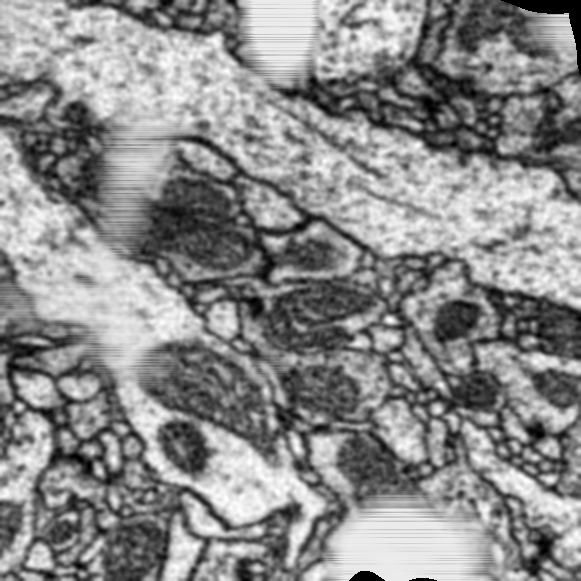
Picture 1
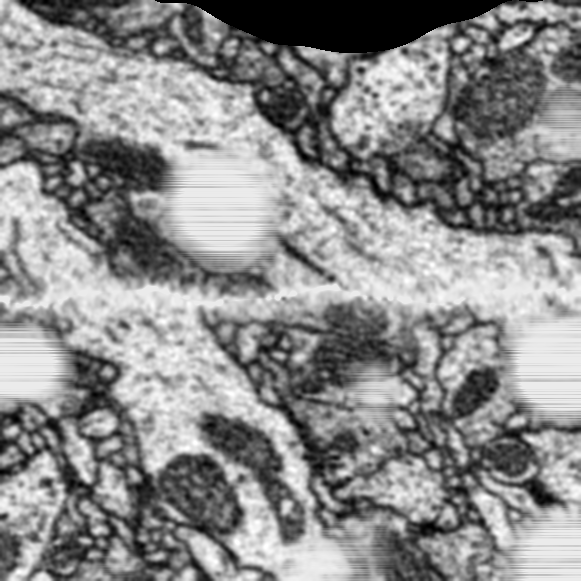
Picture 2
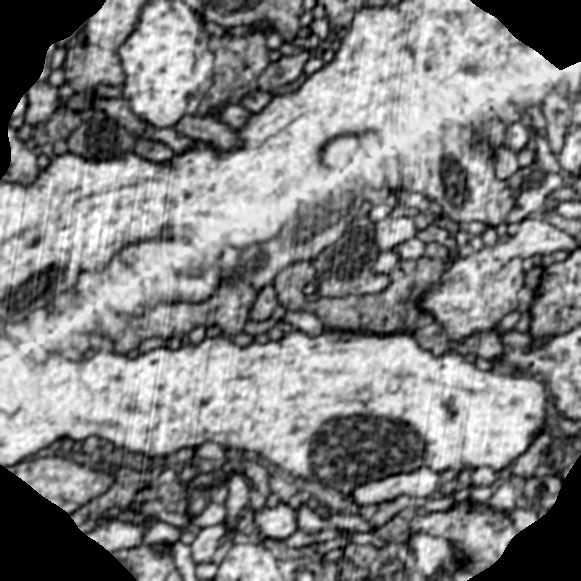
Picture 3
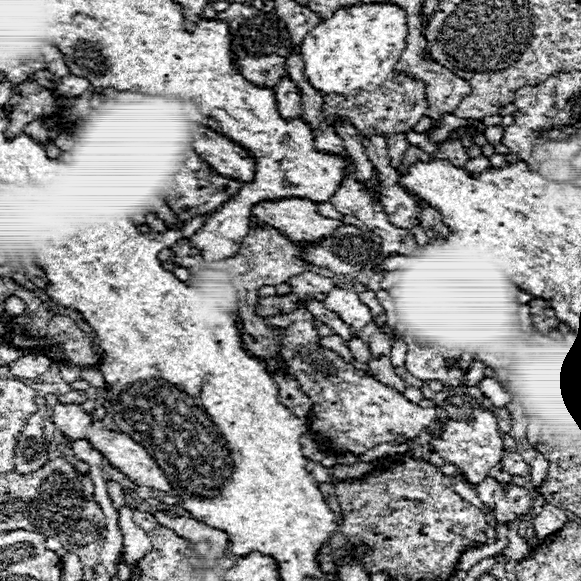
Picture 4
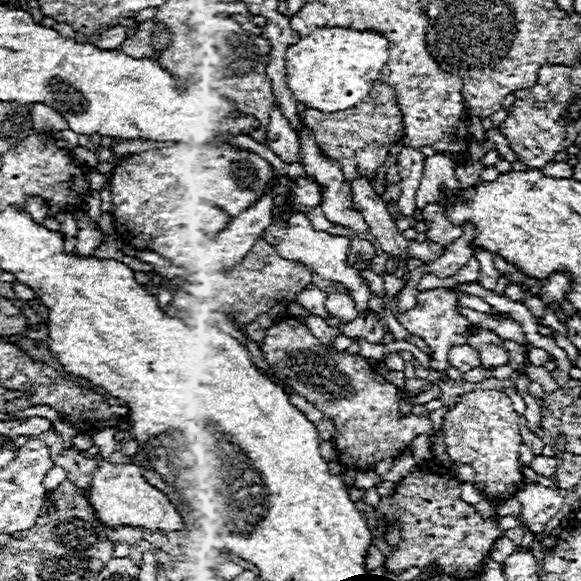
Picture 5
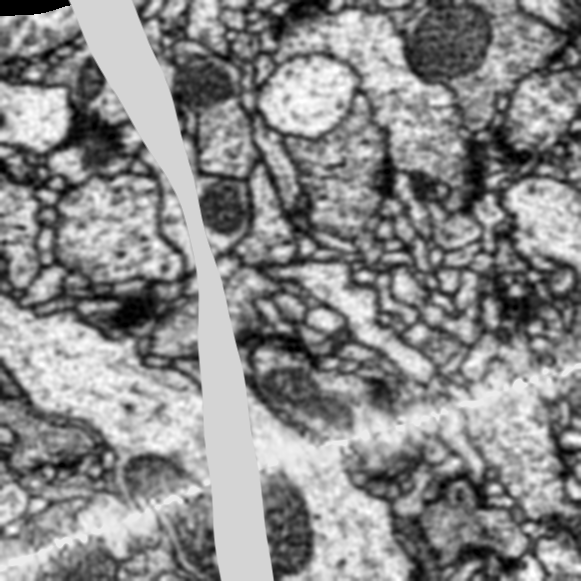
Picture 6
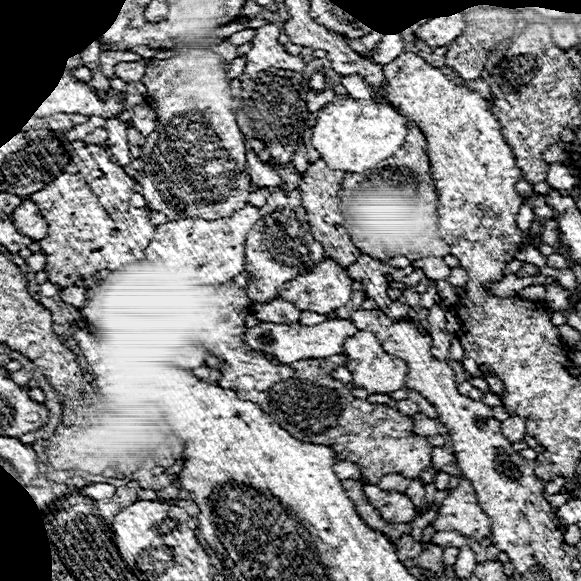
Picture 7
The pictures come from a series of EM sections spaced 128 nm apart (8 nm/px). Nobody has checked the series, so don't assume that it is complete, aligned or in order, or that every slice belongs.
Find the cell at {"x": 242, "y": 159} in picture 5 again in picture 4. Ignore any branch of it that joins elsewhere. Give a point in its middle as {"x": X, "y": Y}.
{"x": 226, "y": 157}

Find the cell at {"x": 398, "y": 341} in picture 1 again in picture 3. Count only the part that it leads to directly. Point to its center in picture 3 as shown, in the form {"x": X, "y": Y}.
{"x": 392, "y": 232}

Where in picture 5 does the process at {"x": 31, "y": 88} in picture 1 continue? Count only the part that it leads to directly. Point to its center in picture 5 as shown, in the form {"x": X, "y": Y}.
{"x": 0, "y": 124}

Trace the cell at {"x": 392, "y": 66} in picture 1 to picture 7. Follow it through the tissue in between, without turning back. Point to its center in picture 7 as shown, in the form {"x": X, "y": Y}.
{"x": 353, "y": 135}

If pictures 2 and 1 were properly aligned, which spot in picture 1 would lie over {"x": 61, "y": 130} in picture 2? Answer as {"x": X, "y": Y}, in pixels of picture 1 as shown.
{"x": 35, "y": 99}

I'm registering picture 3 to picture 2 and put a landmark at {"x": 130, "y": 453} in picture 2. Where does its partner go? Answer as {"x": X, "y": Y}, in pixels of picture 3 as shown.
{"x": 280, "y": 477}

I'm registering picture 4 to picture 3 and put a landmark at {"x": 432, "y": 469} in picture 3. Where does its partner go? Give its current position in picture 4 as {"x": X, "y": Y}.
{"x": 196, "y": 489}

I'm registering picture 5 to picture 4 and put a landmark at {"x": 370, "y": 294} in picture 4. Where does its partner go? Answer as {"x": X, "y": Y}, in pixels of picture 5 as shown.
{"x": 378, "y": 302}

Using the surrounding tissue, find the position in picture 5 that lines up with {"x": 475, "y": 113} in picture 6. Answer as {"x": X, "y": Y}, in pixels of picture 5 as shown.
{"x": 489, "y": 105}

